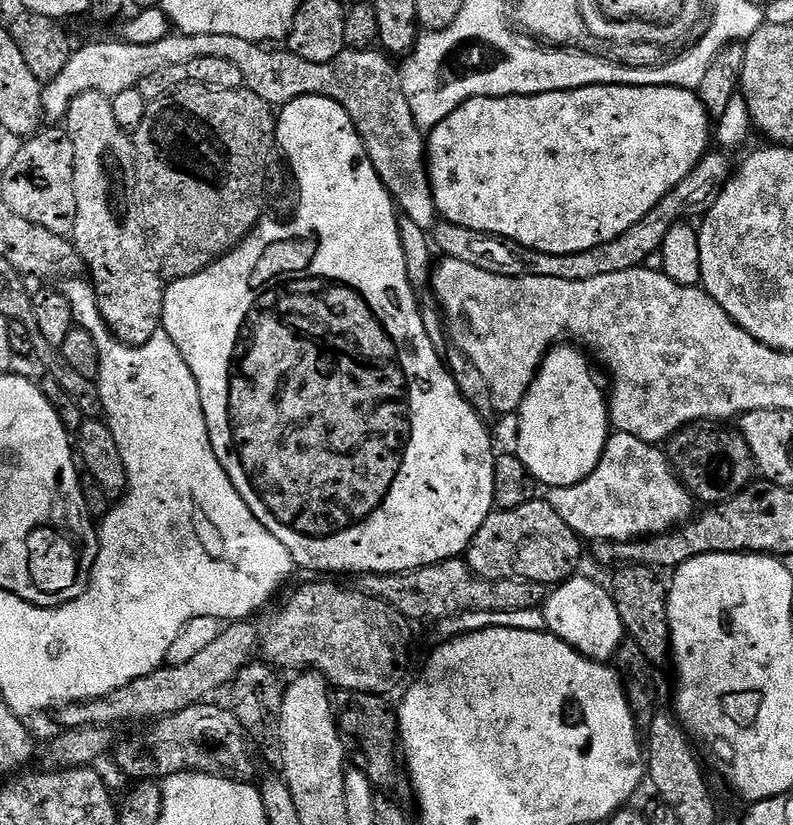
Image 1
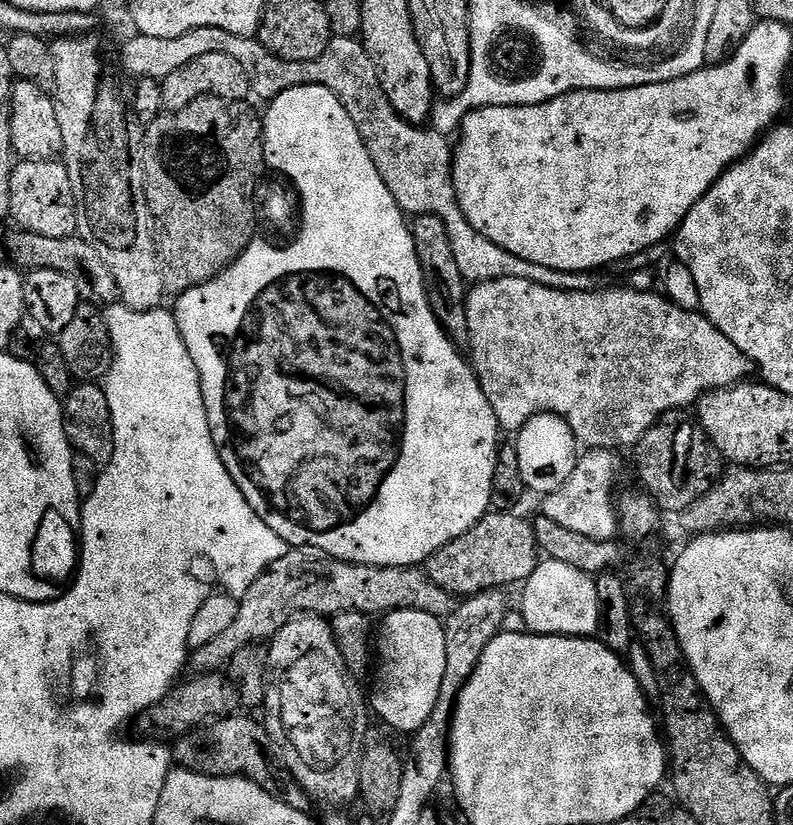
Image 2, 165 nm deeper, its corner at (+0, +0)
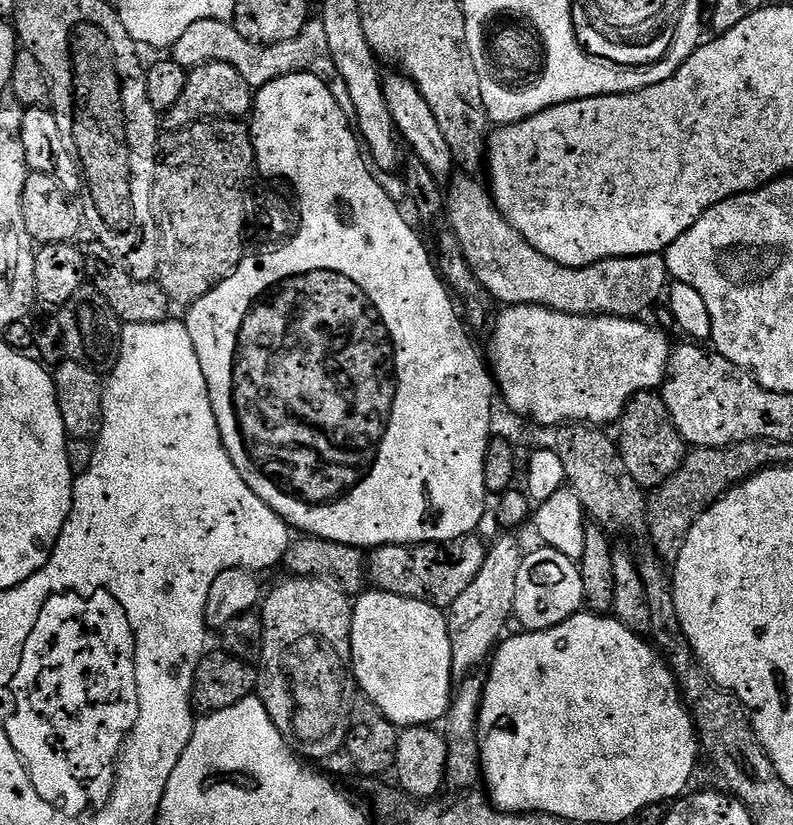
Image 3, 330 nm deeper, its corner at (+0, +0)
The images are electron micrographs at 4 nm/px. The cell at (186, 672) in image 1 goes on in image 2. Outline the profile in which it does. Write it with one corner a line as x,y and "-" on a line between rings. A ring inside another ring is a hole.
292,548
260,575
254,582
254,586
250,586
250,590
246,590
246,594
239,597
239,602
238,618
234,618
234,623
220,637
214,638
214,642
210,642
210,646
202,646
191,653
190,668
193,668
191,670
193,673
203,674
227,669
234,654
238,654
238,650
251,644
260,646
271,641
272,637
278,634
278,630
282,630
282,626
295,620
298,614
334,618
343,612
387,614
398,610
422,610
431,616
447,618
456,609
458,600
446,590
442,590
442,586
435,584
428,576
427,571
420,566
395,568
394,566
351,564
345,560
335,560
333,556
327,556
325,552
317,548

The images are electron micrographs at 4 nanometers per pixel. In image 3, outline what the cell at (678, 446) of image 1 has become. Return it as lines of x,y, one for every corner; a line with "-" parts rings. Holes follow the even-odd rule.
659,391
640,392
629,402
618,421
618,447
620,456
626,462
626,470
630,470
630,478
638,482
645,490
655,490
662,482
666,482
682,466
686,455
684,439
678,434
670,414
666,410
666,402

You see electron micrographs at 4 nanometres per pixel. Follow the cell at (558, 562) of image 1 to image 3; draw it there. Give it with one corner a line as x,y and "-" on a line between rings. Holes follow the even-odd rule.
479,535
463,536
457,540
446,540
435,544
383,544
380,548
371,549
366,560
366,576
372,580
377,589
390,594
398,594
402,598
414,598
418,602
432,604
435,608
447,610
452,607
458,594
478,578
478,570
482,570
482,562
486,551
485,541
479,540

